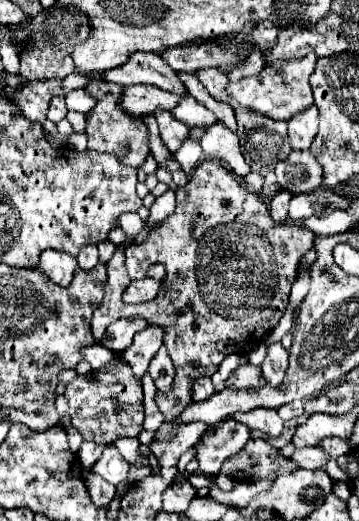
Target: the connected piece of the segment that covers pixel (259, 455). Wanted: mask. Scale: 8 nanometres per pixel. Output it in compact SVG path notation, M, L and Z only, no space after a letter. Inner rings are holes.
M250 438L248 444L238 452L238 456L230 456L226 464L222 464L222 472L234 480L248 478L268 478L272 474L290 474L298 466L292 464L290 458L282 458L278 448L270 446L266 440Z

